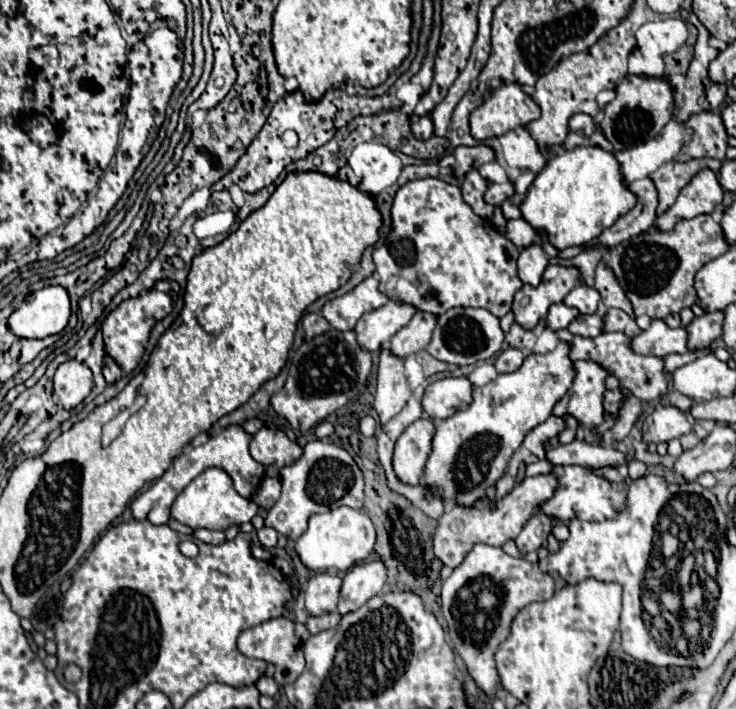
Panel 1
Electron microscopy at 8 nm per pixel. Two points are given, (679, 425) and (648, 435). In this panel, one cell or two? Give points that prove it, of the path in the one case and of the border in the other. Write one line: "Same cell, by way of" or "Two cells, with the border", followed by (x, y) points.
Same cell, by way of (669, 418)

